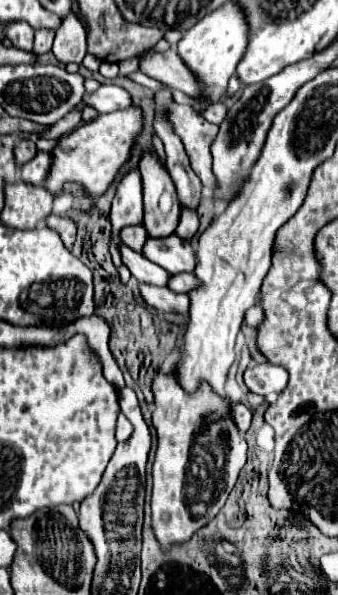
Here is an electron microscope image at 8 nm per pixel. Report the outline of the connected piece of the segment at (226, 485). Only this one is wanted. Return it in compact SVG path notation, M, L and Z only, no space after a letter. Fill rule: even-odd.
M175 368L169 374L161 374L157 372L157 376L151 382L151 390L155 396L155 410L153 410L153 426L157 430L157 454L155 454L155 462L153 462L153 494L151 494L151 510L153 510L153 532L157 536L157 540L161 542L161 548L169 548L175 542L185 542L189 540L189 536L193 536L193 532L201 526L205 526L209 520L215 518L215 514L223 508L229 492L233 490L237 476L241 472L241 468L245 466L247 460L247 442L243 438L243 434L239 432L237 424L231 418L231 402L225 400L223 396L219 396L205 380L199 384L197 392L185 392L183 386L177 380L177 372ZM207 424L215 424L217 426L217 436L215 440L211 440L213 448L213 464L207 466L195 466L195 456L193 456L193 448L197 444L205 444L199 442L203 440L203 432Z

